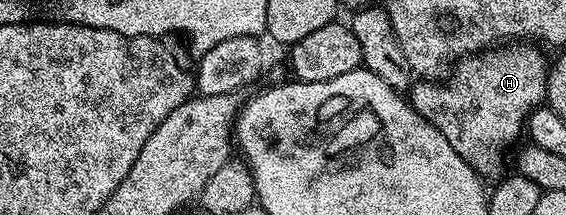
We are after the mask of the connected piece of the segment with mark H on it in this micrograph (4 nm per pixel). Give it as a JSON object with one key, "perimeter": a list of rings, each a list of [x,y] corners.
{"perimeter":[[[510,41],[481,53],[467,55],[453,64],[452,74],[445,81],[418,81],[408,92],[410,106],[441,133],[444,141],[448,141],[448,145],[452,145],[452,149],[464,157],[464,161],[479,177],[503,174],[502,154],[506,147],[523,138],[526,119],[545,100],[548,59],[537,50],[541,51],[529,42]]]}

